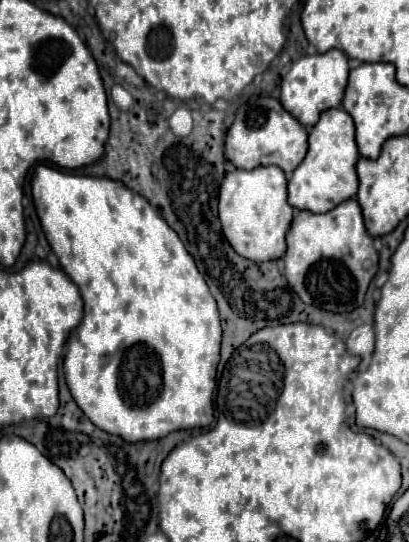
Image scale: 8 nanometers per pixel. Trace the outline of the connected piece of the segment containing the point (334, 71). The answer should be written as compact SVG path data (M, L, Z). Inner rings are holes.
M330 50L326 54L316 54L316 56L302 56L298 62L290 66L290 70L284 74L280 82L280 102L290 112L302 126L308 130L318 122L318 116L322 110L328 108L340 108L344 90L348 84L348 74L350 74L350 64L348 56L342 50Z

